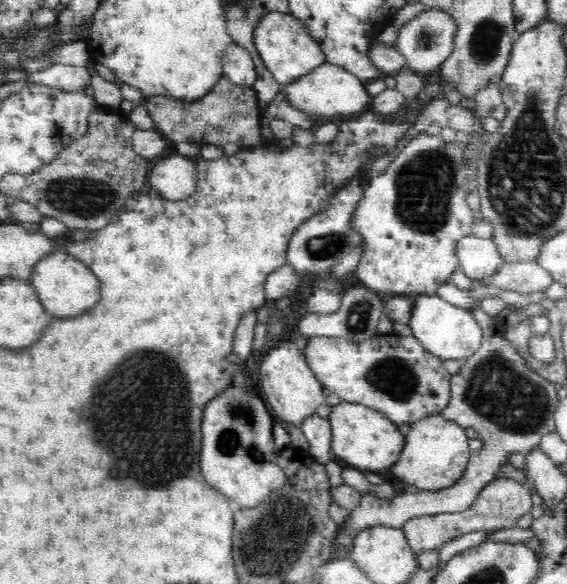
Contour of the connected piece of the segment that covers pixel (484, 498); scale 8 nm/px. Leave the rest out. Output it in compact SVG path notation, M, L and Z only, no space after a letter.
M500 477L500 479L490 481L478 493L478 497L468 507L467 511L416 517L404 523L401 529L416 554L422 551L430 551L430 549L438 550L444 543L460 537L464 533L472 533L472 531L480 533L480 531L495 531L516 527L516 522L524 515L531 513L533 504L530 497L531 494L527 484Z

